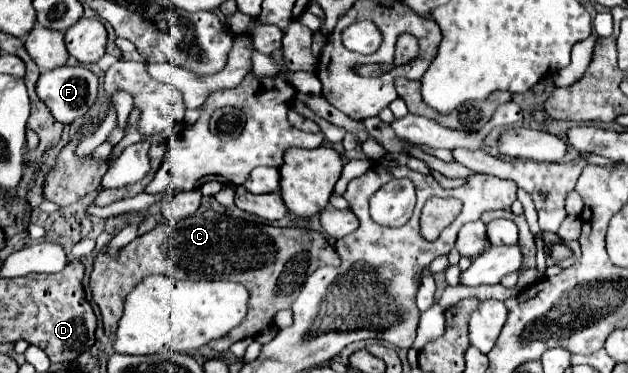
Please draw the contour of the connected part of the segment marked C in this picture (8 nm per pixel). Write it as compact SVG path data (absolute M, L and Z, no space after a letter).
M214 210L196 212L178 224L158 224L154 230L126 244L116 256L108 254L108 244L94 258L90 286L100 306L106 334L114 334L122 318L124 298L148 274L168 274L178 280L236 280L250 290L248 316L230 330L230 334L210 342L210 348L228 352L238 340L258 336L274 326L274 316L292 306L304 278L318 266L338 266L338 252L326 242L324 234L310 228L276 228L272 224L256 224Z

